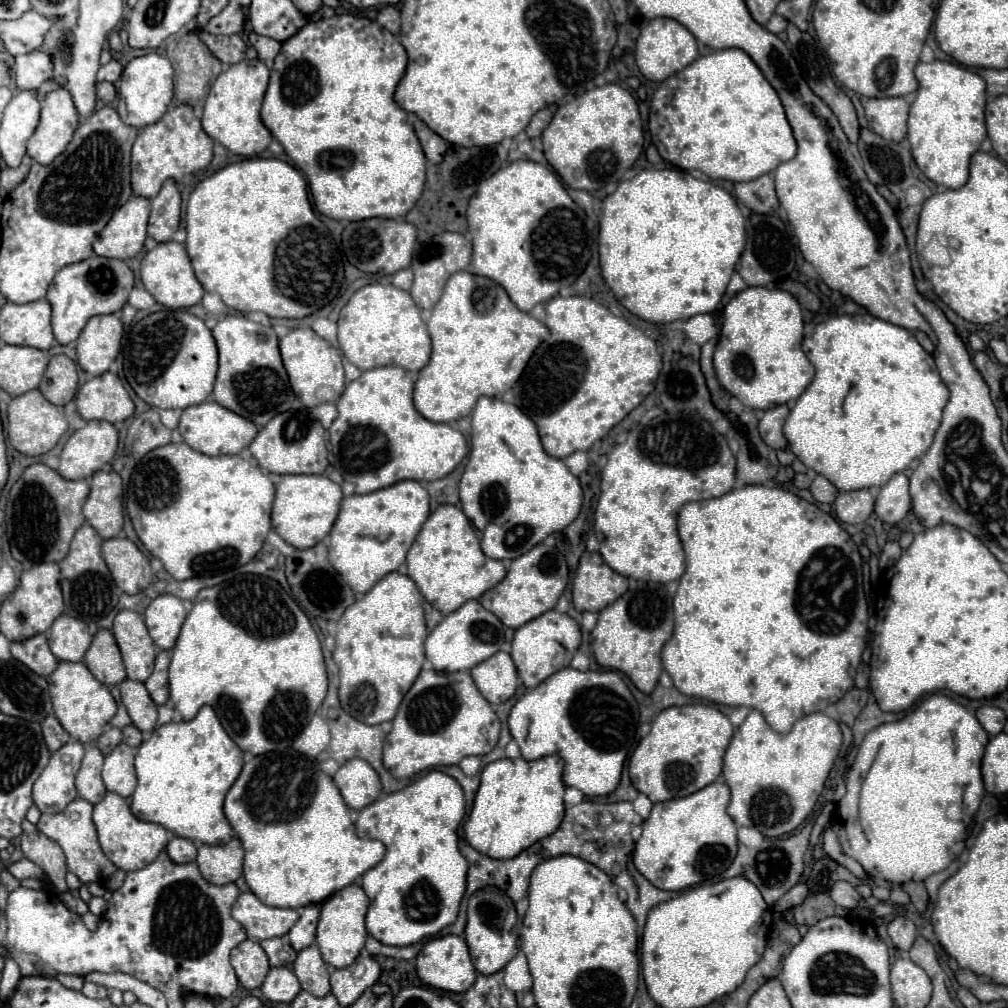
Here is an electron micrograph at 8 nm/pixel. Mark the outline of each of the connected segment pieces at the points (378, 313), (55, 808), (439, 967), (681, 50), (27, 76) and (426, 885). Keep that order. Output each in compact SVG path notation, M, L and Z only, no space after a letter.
M368 284L354 292L340 310L338 344L344 356L360 370L400 366L418 372L430 360L430 334L420 318L420 308L408 292L392 284Z
M70 740L52 754L48 766L34 784L34 804L40 812L62 812L74 798L80 797L74 786L74 778L82 758L84 746L76 740Z
M438 936L426 942L426 946L416 956L416 970L422 983L428 987L451 993L464 993L476 980L476 968L468 954L466 940L462 936Z
M654 18L654 20L646 22L644 28L641 28L640 36L636 40L636 64L648 80L662 82L662 80L666 80L666 76L680 72L682 68L686 68L686 64L694 62L696 58L698 58L696 38L676 20Z
M40 50L16 56L12 66L12 72L16 74L16 84L22 90L40 88L42 82L52 78L52 70L54 70L52 56Z
M439 770L424 774L404 790L388 794L360 810L356 820L356 834L360 838L376 838L386 846L384 860L362 876L362 888L370 898L366 930L372 938L388 946L410 946L422 938L436 936L442 928L450 926L458 918L460 900L466 892L468 872L468 862L458 850L458 826L465 816L466 804L460 784Z

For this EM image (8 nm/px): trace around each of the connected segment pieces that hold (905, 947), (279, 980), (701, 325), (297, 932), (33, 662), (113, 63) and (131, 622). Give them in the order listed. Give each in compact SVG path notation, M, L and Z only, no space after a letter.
M896 916L890 924L888 924L888 936L892 938L894 946L902 952L908 952L916 940L916 926L910 918L906 916Z
M270 968L268 976L264 978L264 984L262 984L262 994L268 1000L290 1004L298 992L300 992L300 982L292 970Z
M698 314L698 316L682 322L680 328L686 332L686 336L690 340L694 340L700 346L706 344L710 338L714 338L720 332L720 324L718 324L716 314Z
M310 904L306 908L302 908L304 912L300 914L300 920L292 926L292 930L288 932L288 940L292 944L292 948L296 952L300 952L302 948L308 948L314 944L314 932L316 932L316 924L318 924L318 912L320 908L316 904Z
M38 634L24 642L12 642L12 656L26 664L32 672L38 672L40 676L50 676L58 666L58 660L50 652L44 634Z
M110 60L106 66L100 66L96 82L116 82L122 74L122 66L118 64L118 60Z
M122 610L114 618L112 634L122 652L124 668L130 680L144 682L154 670L156 646L146 632L146 624L140 614L132 610Z

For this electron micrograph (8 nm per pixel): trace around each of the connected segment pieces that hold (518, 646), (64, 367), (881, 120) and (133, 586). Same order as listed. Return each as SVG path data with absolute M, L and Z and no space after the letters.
M556 610L544 612L542 616L530 620L528 624L520 626L511 642L510 656L514 660L516 670L526 688L536 688L542 680L552 676L554 672L570 666L572 656L580 646L580 626L568 614L560 614Z
M54 356L42 376L40 392L50 400L54 406L66 406L78 388L78 374L76 364L68 356Z
M868 98L864 112L870 128L884 140L900 142L906 138L908 102L904 98Z
M124 536L104 540L102 558L106 560L114 582L122 592L138 594L150 586L154 576L150 560L138 550L132 540Z

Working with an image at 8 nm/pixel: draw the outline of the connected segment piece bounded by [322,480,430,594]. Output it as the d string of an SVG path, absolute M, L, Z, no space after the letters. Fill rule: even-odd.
M402 480L370 494L352 494L342 500L334 528L322 541L328 548L328 562L332 564L332 568L346 568L346 572L350 572L348 586L354 592L364 594L366 588L372 588L382 578L382 572L390 574L390 568L394 568L394 572L398 570L398 566L404 562L402 556L406 556L406 552L410 550L410 544L414 542L428 514L428 492L420 482L414 480ZM370 536L378 536L382 544L394 544L394 548L390 548L390 560L382 560L382 568L378 568L378 572L370 572L370 564L354 564L354 560L350 560L350 544L354 544L354 540L370 540Z

